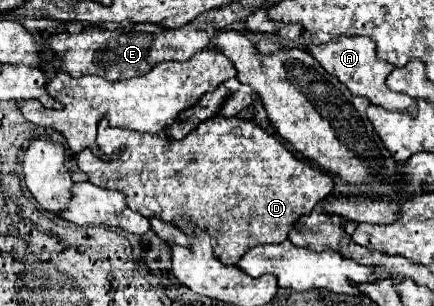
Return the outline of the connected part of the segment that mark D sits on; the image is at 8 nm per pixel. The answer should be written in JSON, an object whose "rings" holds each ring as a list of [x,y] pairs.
{"rings":[[[102,117],[100,123],[98,123],[98,139],[96,139],[96,143],[98,143],[98,149],[100,149],[108,159],[100,159],[100,157],[94,155],[92,151],[82,151],[82,153],[78,155],[78,167],[90,175],[90,179],[88,179],[90,183],[94,183],[94,185],[98,185],[98,187],[102,187],[102,189],[116,189],[116,191],[120,191],[120,193],[126,193],[126,203],[128,203],[128,207],[130,207],[132,211],[138,211],[138,213],[144,215],[146,219],[154,219],[154,217],[156,217],[156,219],[162,219],[162,221],[166,221],[166,223],[174,223],[174,219],[182,219],[182,217],[192,219],[192,221],[190,221],[190,227],[192,227],[192,225],[198,225],[198,227],[202,227],[202,229],[210,231],[210,235],[212,235],[212,239],[214,239],[214,255],[218,255],[218,259],[220,259],[222,263],[226,263],[226,265],[236,265],[236,261],[238,261],[248,249],[252,249],[252,247],[256,247],[256,245],[262,245],[262,243],[282,243],[282,241],[286,239],[290,227],[294,225],[294,221],[296,221],[298,217],[302,217],[302,215],[308,215],[308,213],[314,209],[314,205],[316,205],[318,201],[322,201],[324,197],[330,195],[330,191],[332,191],[332,187],[334,187],[330,175],[326,175],[324,171],[320,171],[320,169],[316,169],[316,167],[304,163],[302,159],[296,159],[278,139],[274,139],[272,135],[268,135],[262,127],[258,127],[258,125],[250,123],[250,121],[244,121],[244,119],[236,119],[236,117],[210,117],[210,119],[202,121],[196,129],[192,129],[192,131],[190,131],[184,139],[180,139],[180,141],[166,137],[164,131],[162,131],[162,133],[156,133],[156,135],[150,135],[150,133],[132,131],[132,129],[110,127],[110,125],[108,125],[108,119]]]}

